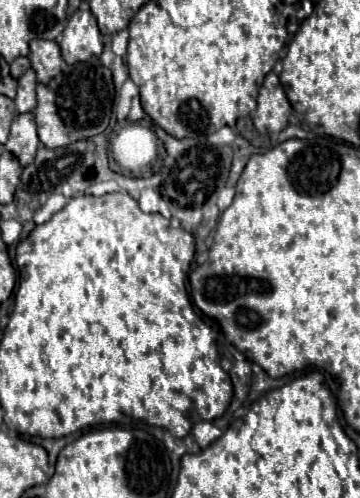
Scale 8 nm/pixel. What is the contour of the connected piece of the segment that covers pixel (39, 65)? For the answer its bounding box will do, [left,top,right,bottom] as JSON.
[29,39,61,85]

